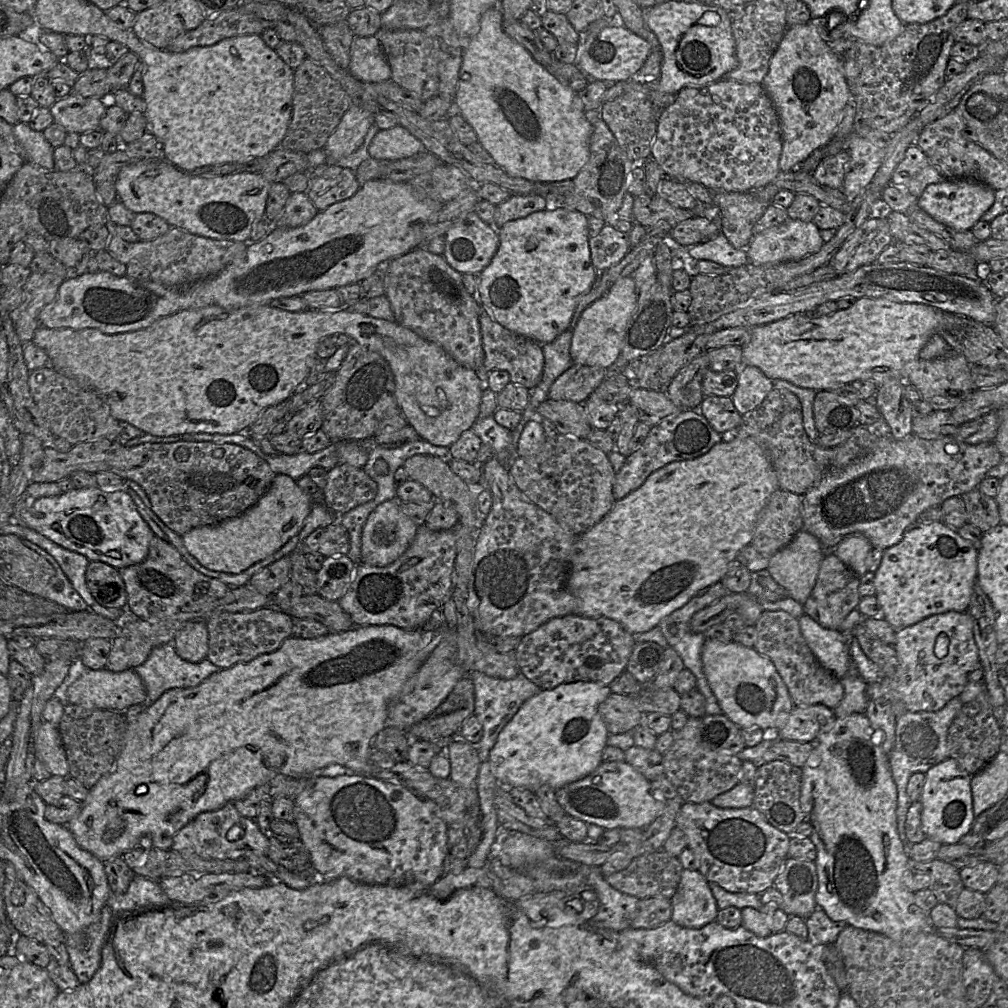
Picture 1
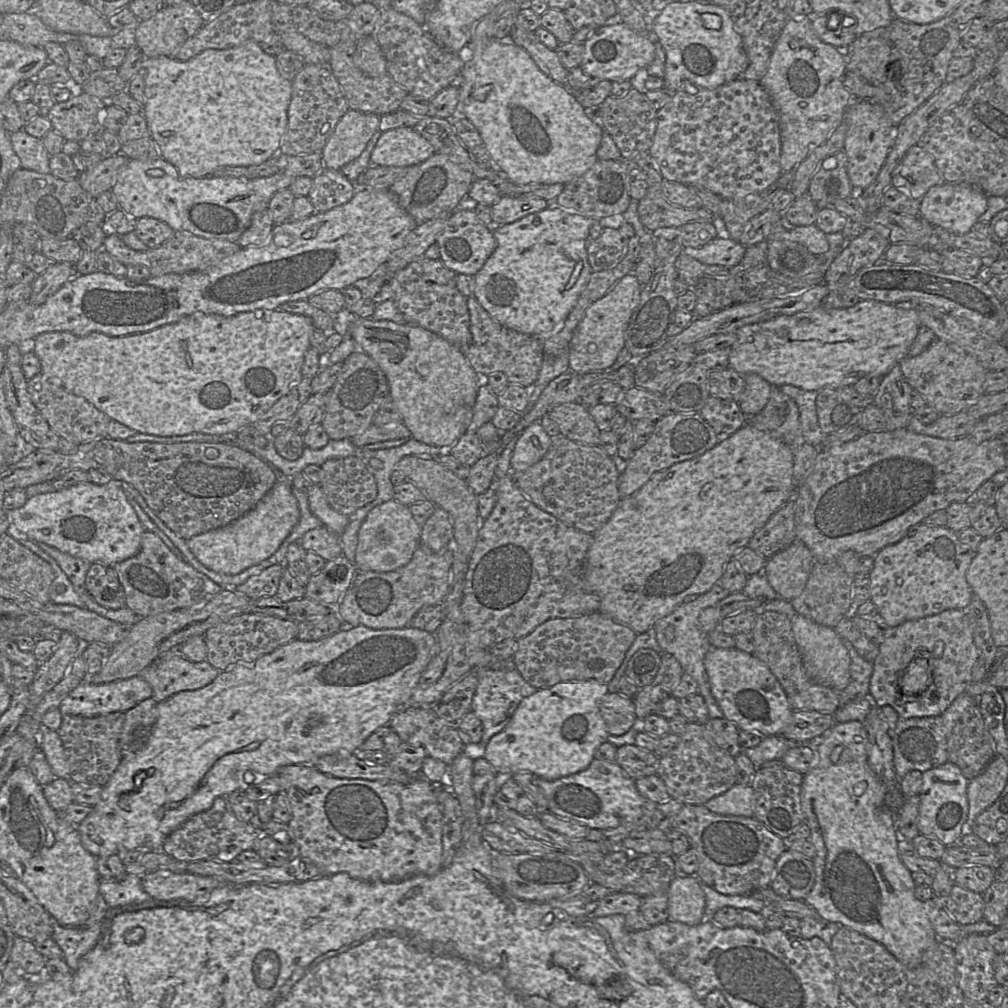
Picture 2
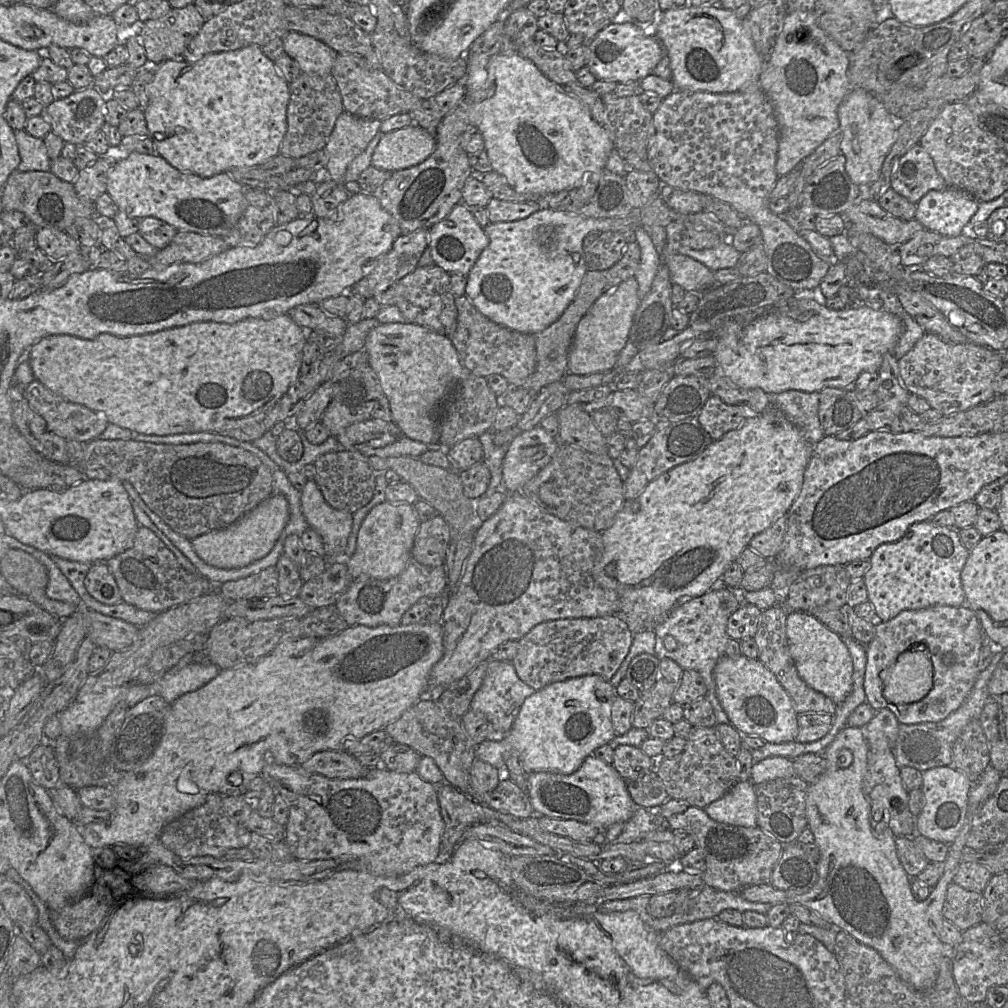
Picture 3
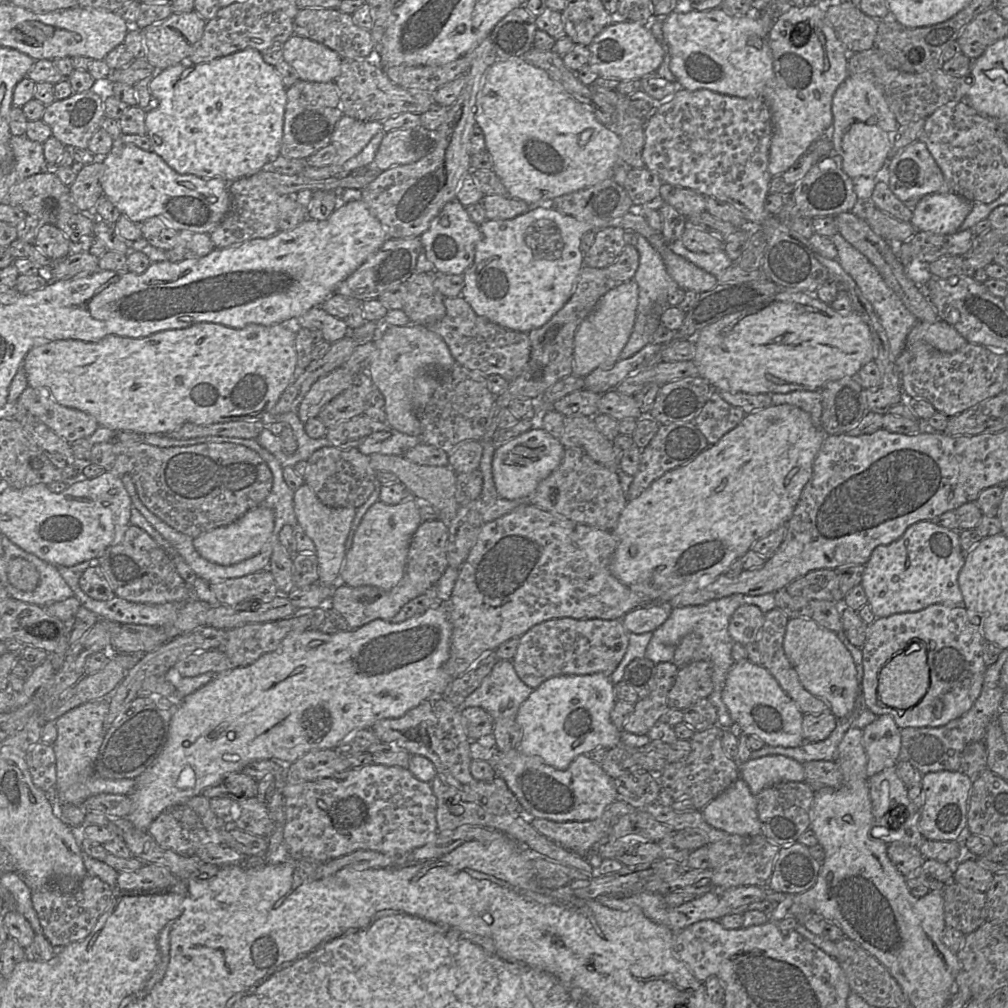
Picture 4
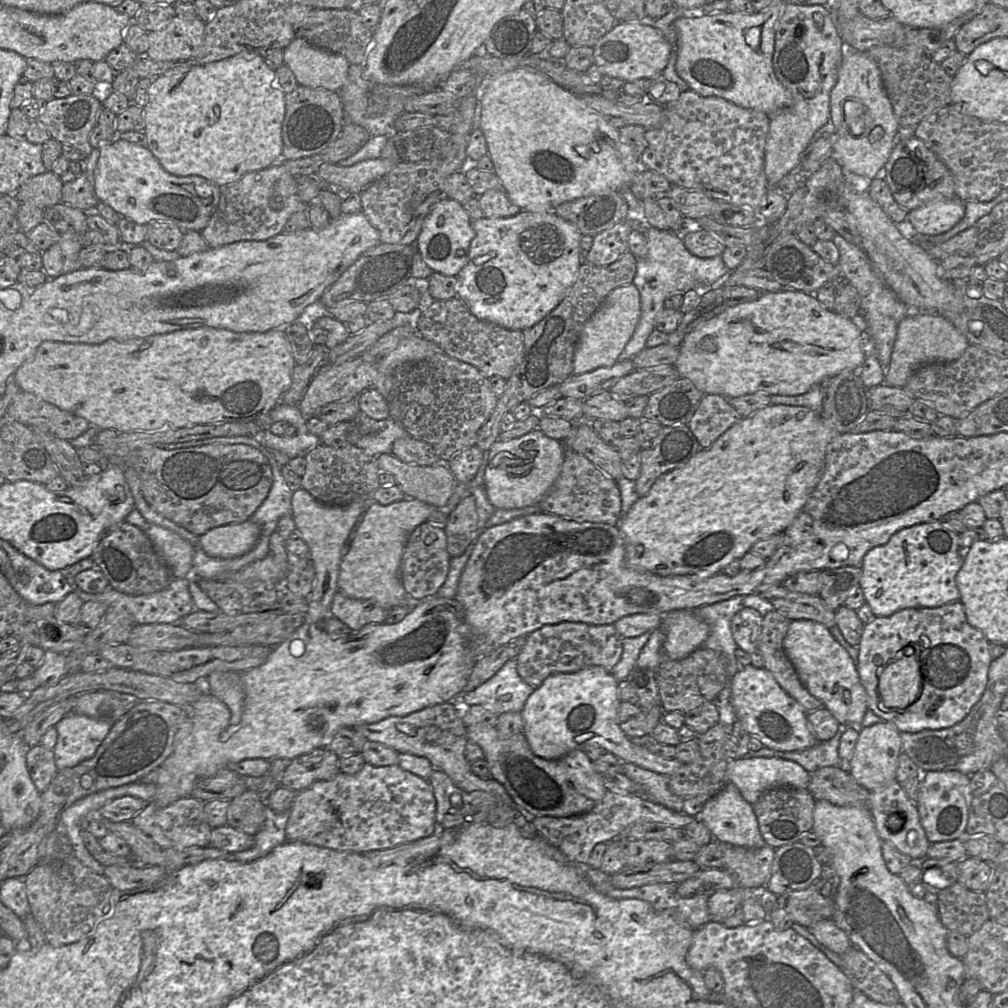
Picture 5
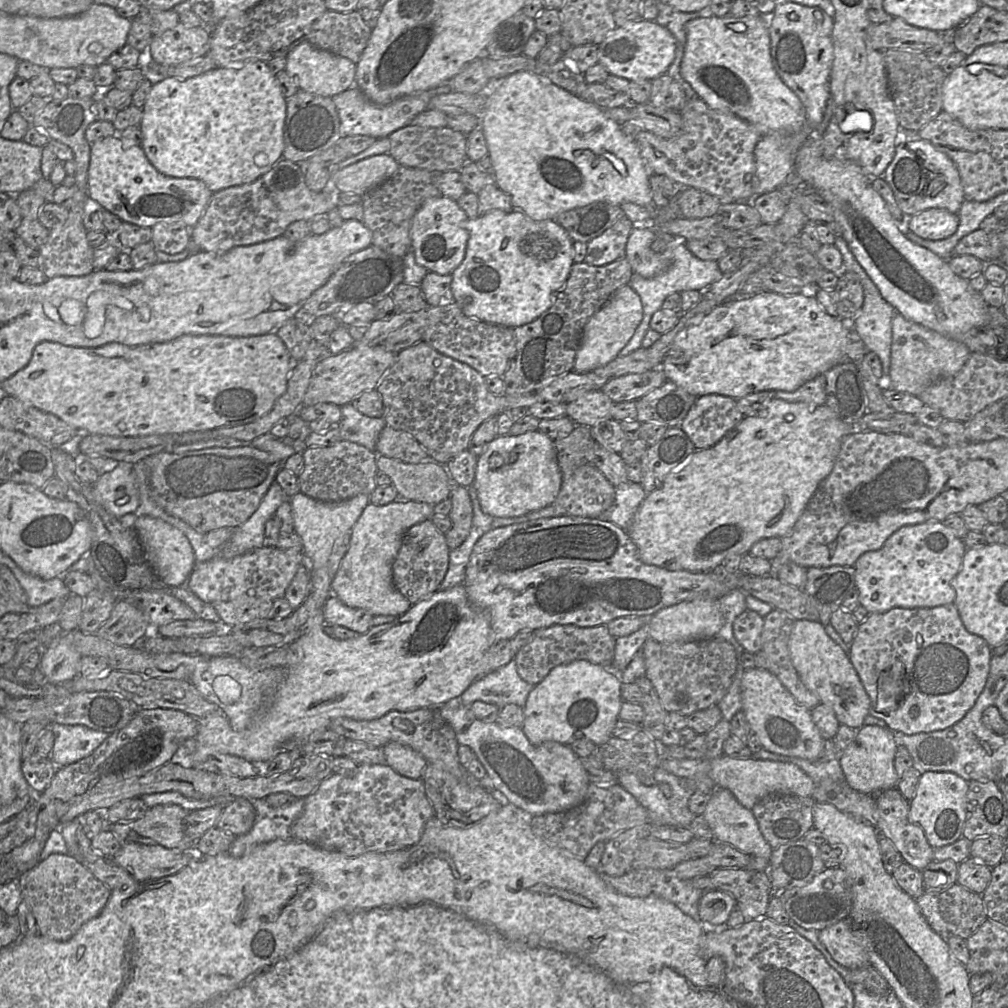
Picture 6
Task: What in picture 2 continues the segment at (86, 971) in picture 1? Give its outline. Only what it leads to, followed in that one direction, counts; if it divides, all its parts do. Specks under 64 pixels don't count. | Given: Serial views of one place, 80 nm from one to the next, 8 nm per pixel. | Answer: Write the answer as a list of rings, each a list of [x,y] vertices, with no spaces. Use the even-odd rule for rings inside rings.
[[[50,915],[53,940],[63,951],[63,959],[75,971],[81,958],[94,948],[101,932],[103,919],[89,928],[73,928],[60,925]]]

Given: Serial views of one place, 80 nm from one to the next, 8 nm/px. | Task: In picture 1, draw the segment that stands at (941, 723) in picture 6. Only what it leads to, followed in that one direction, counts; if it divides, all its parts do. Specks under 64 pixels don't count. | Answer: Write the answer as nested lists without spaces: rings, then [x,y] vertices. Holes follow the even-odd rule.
[[[966,612],[936,614],[897,629],[893,647],[898,659],[897,670],[893,676],[876,682],[881,683],[882,694],[889,702],[901,700],[910,712],[938,711],[959,696],[968,683],[968,673],[979,661],[973,621]]]

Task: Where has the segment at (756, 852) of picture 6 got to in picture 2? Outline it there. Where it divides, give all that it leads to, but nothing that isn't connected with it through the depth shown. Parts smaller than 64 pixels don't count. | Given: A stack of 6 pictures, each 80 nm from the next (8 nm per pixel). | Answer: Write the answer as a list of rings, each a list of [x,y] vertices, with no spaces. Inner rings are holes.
[[[736,783],[725,793],[709,800],[705,806],[719,815],[755,816],[756,798],[751,785]]]

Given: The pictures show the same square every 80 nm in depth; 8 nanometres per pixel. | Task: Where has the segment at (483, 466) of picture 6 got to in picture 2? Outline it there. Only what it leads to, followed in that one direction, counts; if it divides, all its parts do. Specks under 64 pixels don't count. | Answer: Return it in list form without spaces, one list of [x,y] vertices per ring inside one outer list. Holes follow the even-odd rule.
[[[539,421],[528,426],[518,438],[512,457],[511,472],[520,472],[537,463],[547,453],[552,438]]]

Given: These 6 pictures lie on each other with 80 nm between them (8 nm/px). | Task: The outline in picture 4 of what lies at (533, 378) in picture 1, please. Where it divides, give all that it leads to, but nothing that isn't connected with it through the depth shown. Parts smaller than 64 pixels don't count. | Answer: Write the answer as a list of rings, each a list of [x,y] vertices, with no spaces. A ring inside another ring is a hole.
[[[461,295],[452,298],[445,297],[444,305],[446,307],[444,318],[432,325],[423,326],[443,338],[457,363],[485,376],[500,375],[508,382],[521,374],[531,351],[527,333],[506,329],[479,316]]]

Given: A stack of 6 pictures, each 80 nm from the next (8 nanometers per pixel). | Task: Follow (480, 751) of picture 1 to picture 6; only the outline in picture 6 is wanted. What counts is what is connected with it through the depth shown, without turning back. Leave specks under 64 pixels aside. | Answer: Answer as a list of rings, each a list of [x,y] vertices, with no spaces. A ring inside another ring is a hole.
[[[514,658],[506,665],[474,681],[460,698],[464,706],[483,701],[499,708],[510,703],[523,708],[534,686],[519,676]]]

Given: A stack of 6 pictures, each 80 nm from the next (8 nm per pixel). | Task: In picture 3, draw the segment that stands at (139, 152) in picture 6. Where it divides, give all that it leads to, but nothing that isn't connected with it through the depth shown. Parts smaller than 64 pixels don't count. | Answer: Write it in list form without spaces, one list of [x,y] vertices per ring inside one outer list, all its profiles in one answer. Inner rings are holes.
[[[121,153],[107,177],[106,193],[119,211],[135,219],[155,217],[177,231],[203,235],[226,235],[238,222],[246,207],[245,187],[228,173],[201,177],[183,173],[158,154]]]

